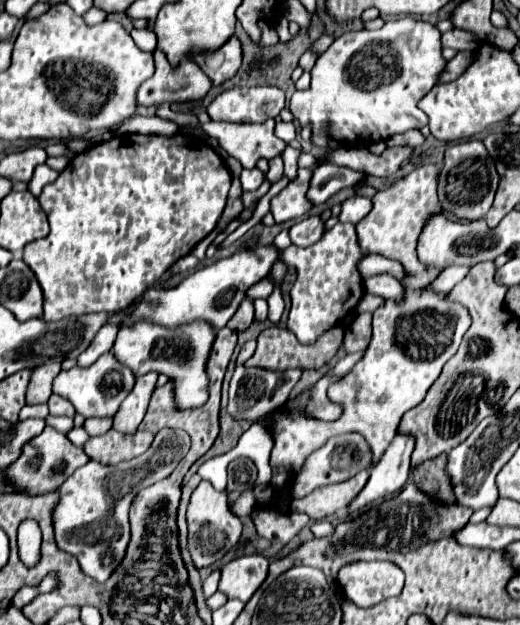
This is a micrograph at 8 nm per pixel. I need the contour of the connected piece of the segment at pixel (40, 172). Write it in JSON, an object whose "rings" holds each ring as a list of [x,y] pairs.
{"rings":[[[40,165],[40,167],[36,167],[36,171],[34,171],[34,177],[32,177],[32,181],[28,183],[28,189],[30,189],[30,193],[32,193],[34,197],[38,197],[38,195],[40,195],[40,191],[44,189],[44,185],[52,183],[56,177],[58,177],[58,171],[50,169],[48,165]]]}

